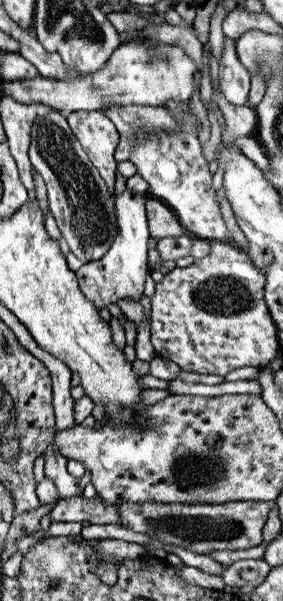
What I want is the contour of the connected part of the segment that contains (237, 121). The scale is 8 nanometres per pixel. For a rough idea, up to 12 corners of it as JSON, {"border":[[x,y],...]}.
{"border":[[217,89],[225,119],[223,143],[255,137],[259,115],[255,107],[231,105]]}

